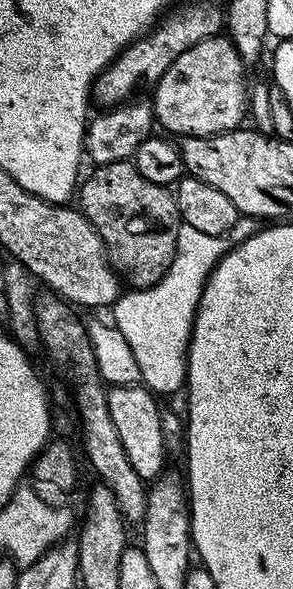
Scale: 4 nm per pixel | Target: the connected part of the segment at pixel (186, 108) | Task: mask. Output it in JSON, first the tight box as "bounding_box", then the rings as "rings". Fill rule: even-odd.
{"bounding_box":[151,35,249,137],"rings":[[[217,35],[206,39],[202,43],[194,43],[190,51],[182,51],[174,63],[162,75],[162,79],[154,87],[156,97],[151,98],[155,120],[172,135],[183,135],[185,137],[209,137],[215,133],[226,133],[230,129],[237,128],[240,121],[245,119],[246,110],[249,108],[249,90],[244,81],[244,69],[246,63],[238,55],[234,43],[227,35]]]}

